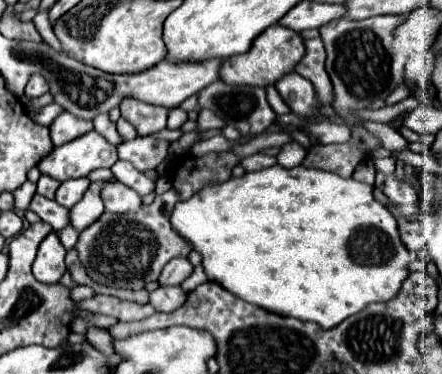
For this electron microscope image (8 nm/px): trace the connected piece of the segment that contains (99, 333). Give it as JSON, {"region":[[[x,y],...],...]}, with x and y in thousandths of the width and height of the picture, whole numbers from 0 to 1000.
{"region":[[[206,872],[201,882],[197,882],[197,909],[215,925],[215,930],[224,930],[229,941],[242,941],[242,947],[251,947],[251,920],[256,920],[256,904],[251,904],[251,893],[247,893],[247,882],[242,877],[219,877],[219,872]]]}

